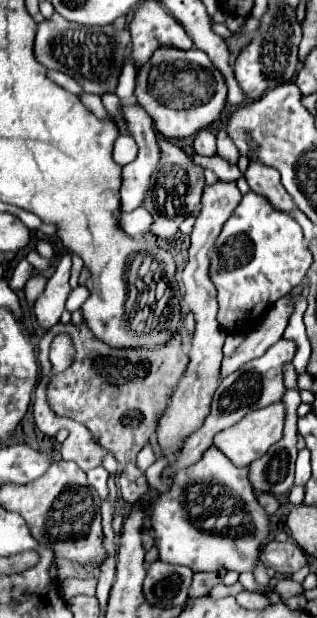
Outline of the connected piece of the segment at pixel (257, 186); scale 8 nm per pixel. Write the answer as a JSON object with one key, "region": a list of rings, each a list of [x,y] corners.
{"region":[[[249,159],[249,167],[245,171],[245,179],[255,193],[263,193],[279,211],[291,211],[295,203],[291,195],[283,189],[281,177],[273,167],[265,167],[259,159]]]}

